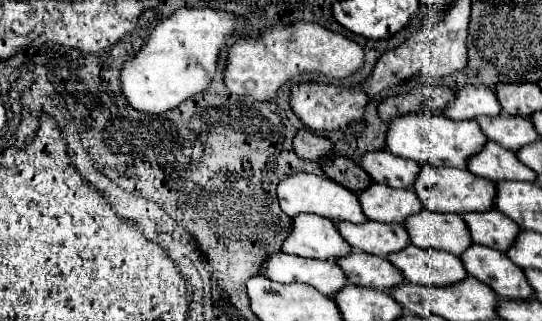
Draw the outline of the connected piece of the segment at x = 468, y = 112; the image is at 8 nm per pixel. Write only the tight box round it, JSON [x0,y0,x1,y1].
[444,87,502,121]

